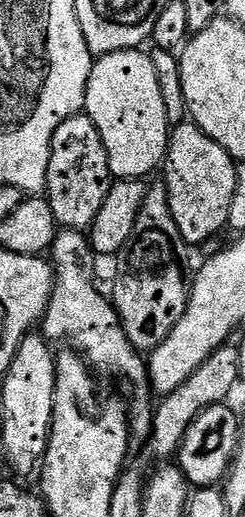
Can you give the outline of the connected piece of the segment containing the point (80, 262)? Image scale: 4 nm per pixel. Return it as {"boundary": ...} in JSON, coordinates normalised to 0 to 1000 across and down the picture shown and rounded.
{"boundary":[[[249,443],[212,466],[204,505],[220,516],[212,571],[196,582],[196,605],[171,617],[176,652],[200,663],[265,662],[265,671],[322,685],[380,718],[424,723],[494,723],[559,747],[559,778],[531,785],[531,832],[571,851],[620,838],[624,779],[604,779],[612,764],[604,710],[592,694],[531,667],[514,642],[490,625],[469,592],[437,574],[392,563],[396,493],[355,451],[318,445]]]}

